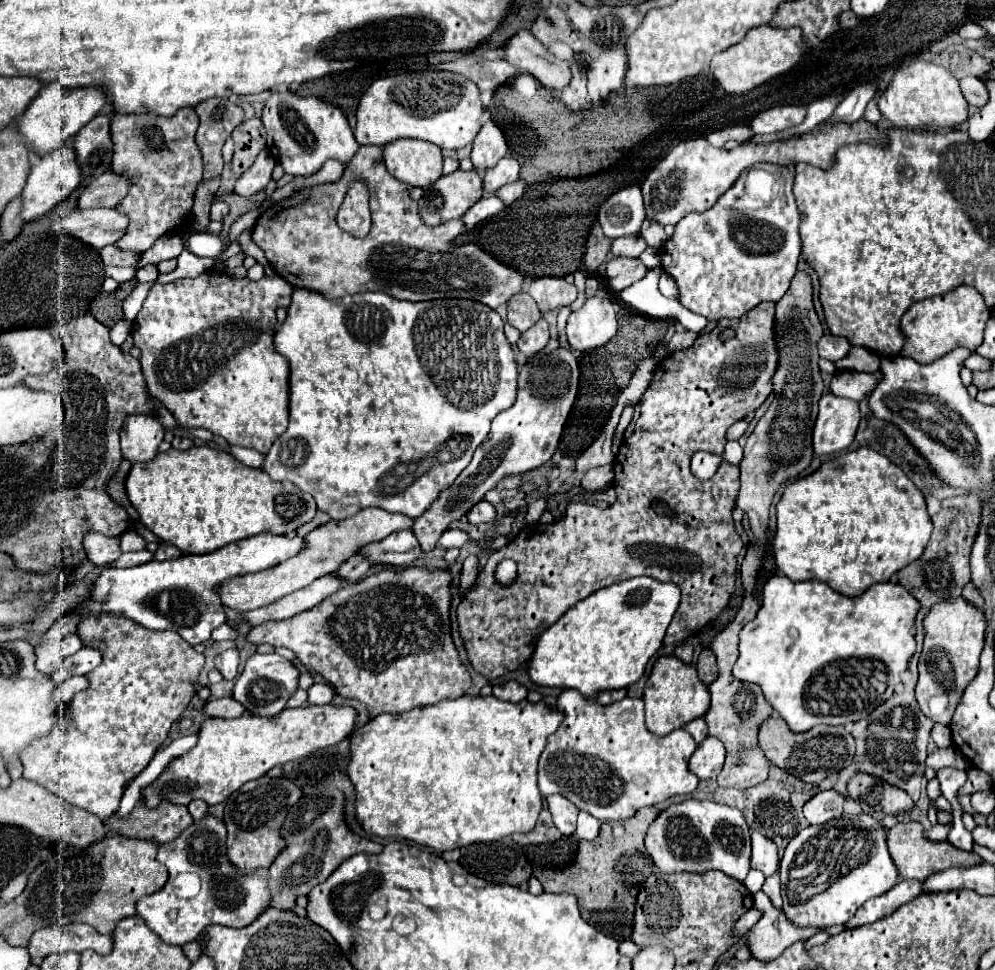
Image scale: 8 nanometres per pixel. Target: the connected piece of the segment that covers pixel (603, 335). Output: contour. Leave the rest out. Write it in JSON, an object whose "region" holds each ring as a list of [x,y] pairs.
{"region":[[[607,296],[587,298],[579,310],[571,312],[565,334],[573,350],[601,348],[617,334],[615,304]]]}

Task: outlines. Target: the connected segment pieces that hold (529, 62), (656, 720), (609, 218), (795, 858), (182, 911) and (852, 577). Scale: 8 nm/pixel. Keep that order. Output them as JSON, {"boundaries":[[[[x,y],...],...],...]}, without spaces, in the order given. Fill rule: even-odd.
{"boundaries":[[[[529,30],[517,32],[507,44],[503,60],[513,64],[521,72],[535,76],[545,88],[563,88],[571,80],[571,72],[565,60],[555,58],[547,48],[533,38]]],[[[663,656],[653,664],[653,672],[643,690],[647,730],[657,736],[667,736],[677,728],[683,728],[695,718],[705,716],[711,704],[707,686],[697,678],[697,670],[691,664],[677,660],[675,656]]],[[[637,184],[621,188],[599,208],[599,224],[607,238],[637,234],[643,220],[645,208],[641,188]]],[[[873,814],[833,818],[819,826],[803,828],[785,848],[785,856],[779,864],[781,874],[781,894],[783,894],[783,910],[797,926],[833,926],[845,924],[857,908],[869,898],[881,896],[889,892],[897,880],[899,872],[887,848],[887,828]]],[[[209,812],[185,828],[175,840],[161,844],[157,860],[167,866],[169,880],[159,892],[137,902],[137,914],[167,944],[183,946],[185,942],[195,940],[211,924],[223,924],[229,928],[249,926],[267,908],[267,870],[243,876],[229,866],[225,856],[225,824]],[[179,874],[199,876],[201,888],[195,896],[177,896],[175,878]]],[[[857,448],[853,452],[847,452],[847,454],[841,454],[829,462],[823,462],[819,470],[815,470],[813,474],[805,476],[805,478],[797,478],[795,482],[791,482],[781,500],[777,502],[777,530],[775,530],[775,536],[773,536],[773,556],[775,556],[775,564],[777,568],[791,580],[807,580],[807,578],[813,578],[813,580],[821,580],[825,584],[829,584],[835,592],[843,594],[843,596],[861,596],[871,584],[877,584],[877,582],[887,582],[895,572],[899,572],[901,568],[905,568],[907,564],[911,564],[913,560],[917,560],[923,550],[925,550],[925,544],[931,536],[931,518],[927,514],[927,508],[925,508],[925,498],[921,494],[921,490],[905,476],[905,472],[901,468],[897,468],[891,460],[887,460],[885,456],[881,456],[879,452],[871,450],[871,448]]]]}

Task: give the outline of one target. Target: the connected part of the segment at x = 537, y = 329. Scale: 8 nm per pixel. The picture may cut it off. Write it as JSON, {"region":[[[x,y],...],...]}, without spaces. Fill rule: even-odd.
{"region":[[[545,318],[537,320],[537,324],[533,324],[529,330],[525,330],[517,342],[519,350],[529,358],[537,352],[541,352],[549,342],[549,324]]]}

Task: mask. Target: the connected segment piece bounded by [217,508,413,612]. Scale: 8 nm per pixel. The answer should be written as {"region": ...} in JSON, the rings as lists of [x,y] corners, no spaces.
{"region":[[[365,508],[365,510],[357,512],[357,516],[351,516],[345,520],[329,520],[327,524],[315,528],[313,532],[309,532],[305,536],[307,546],[305,546],[305,552],[301,556],[295,556],[293,560],[287,560],[285,564],[277,564],[277,566],[261,570],[261,572],[229,578],[223,584],[219,584],[217,592],[219,592],[221,604],[227,608],[233,608],[233,610],[239,610],[239,612],[267,606],[267,604],[275,602],[277,598],[281,598],[289,592],[295,592],[299,588],[305,588],[313,580],[335,572],[335,568],[339,568],[347,558],[351,558],[355,554],[357,546],[383,540],[385,536],[389,536],[395,530],[411,528],[411,524],[413,522],[409,516],[385,512],[381,508],[379,510],[377,508]]]}

